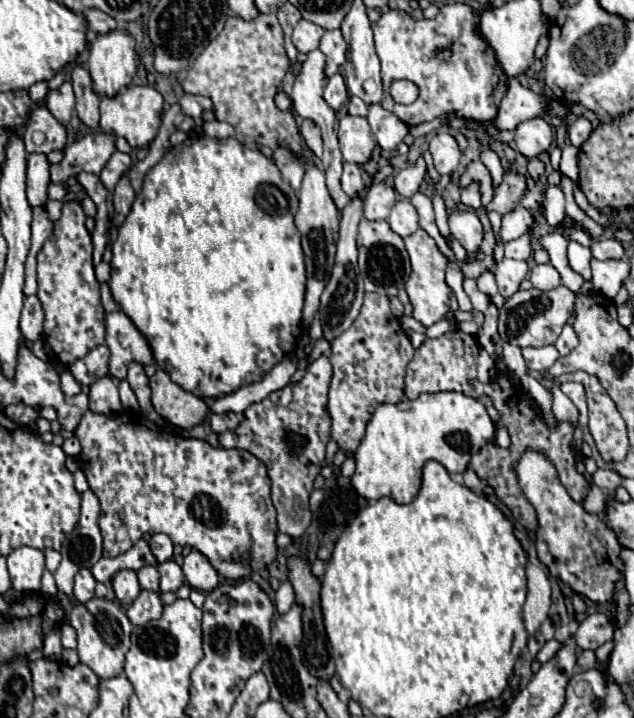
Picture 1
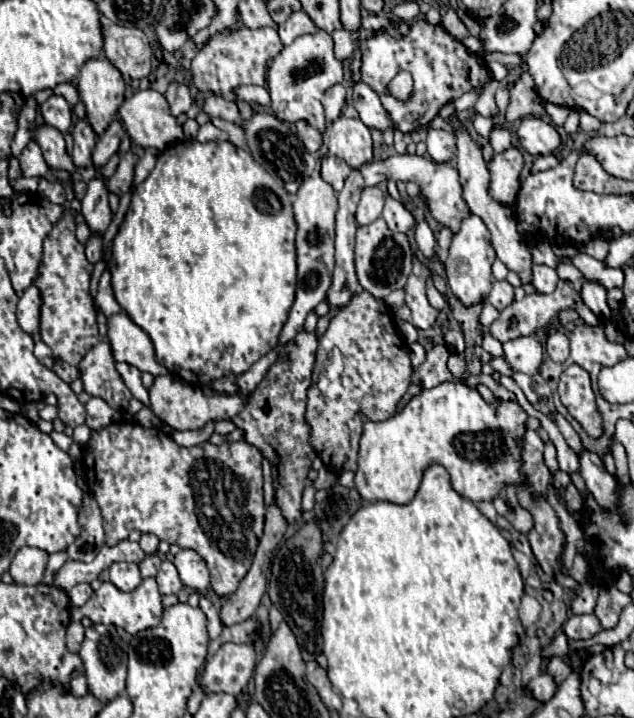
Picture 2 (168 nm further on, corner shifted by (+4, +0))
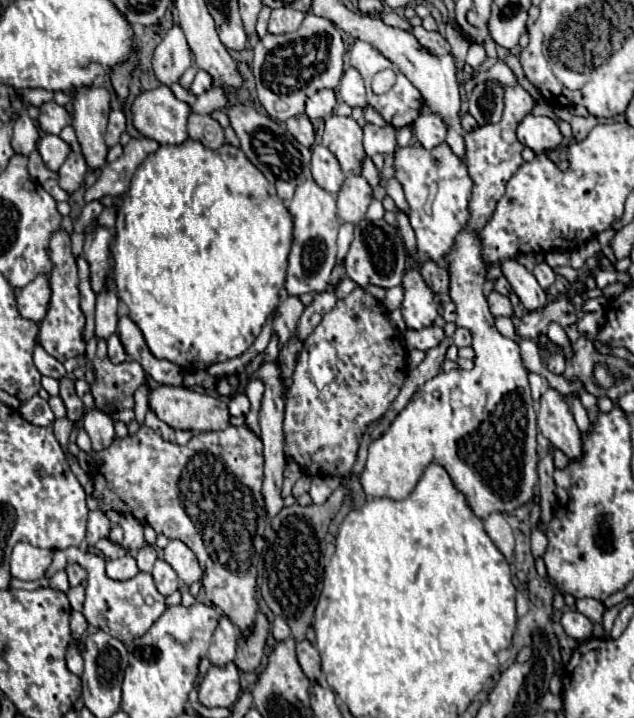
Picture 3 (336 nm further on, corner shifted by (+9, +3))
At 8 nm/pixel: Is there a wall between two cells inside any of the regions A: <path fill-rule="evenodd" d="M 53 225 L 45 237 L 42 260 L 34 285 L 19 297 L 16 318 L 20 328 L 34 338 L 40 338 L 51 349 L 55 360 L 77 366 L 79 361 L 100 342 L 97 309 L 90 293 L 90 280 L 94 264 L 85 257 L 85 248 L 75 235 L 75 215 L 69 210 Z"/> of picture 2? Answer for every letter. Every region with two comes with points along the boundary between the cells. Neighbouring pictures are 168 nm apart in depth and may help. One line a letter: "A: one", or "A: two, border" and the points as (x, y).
A: two, border (34, 284), (40, 297), (39, 337)

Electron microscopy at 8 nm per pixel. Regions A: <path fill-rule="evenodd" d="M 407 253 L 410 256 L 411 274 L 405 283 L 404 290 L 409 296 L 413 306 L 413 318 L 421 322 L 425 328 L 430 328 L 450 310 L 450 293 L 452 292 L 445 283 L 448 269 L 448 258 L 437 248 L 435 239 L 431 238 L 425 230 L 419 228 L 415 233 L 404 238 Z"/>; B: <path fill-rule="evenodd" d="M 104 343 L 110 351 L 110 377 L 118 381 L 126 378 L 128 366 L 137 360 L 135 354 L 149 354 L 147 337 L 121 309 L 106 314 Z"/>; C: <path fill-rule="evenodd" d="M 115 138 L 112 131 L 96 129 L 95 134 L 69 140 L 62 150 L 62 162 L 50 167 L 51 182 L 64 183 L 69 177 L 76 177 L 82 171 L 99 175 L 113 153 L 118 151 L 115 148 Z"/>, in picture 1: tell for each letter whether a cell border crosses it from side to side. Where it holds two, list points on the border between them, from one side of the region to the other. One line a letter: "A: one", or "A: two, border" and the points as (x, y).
A: one
B: one
C: one

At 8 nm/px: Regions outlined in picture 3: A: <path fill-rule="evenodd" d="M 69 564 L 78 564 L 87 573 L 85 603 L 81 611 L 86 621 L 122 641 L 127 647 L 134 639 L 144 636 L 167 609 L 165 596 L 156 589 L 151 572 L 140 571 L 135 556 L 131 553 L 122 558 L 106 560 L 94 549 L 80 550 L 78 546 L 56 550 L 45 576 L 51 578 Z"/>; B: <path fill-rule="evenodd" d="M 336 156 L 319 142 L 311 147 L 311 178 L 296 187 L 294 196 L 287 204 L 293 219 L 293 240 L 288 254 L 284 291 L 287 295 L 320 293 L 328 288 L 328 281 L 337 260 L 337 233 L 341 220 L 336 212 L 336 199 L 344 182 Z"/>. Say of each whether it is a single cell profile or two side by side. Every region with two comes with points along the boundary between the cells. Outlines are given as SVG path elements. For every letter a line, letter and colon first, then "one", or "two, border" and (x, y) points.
A: two, border (107, 560), (104, 564), (104, 570), (111, 578), (125, 580), (140, 571)
B: two, border (311, 177), (322, 188), (334, 196)

